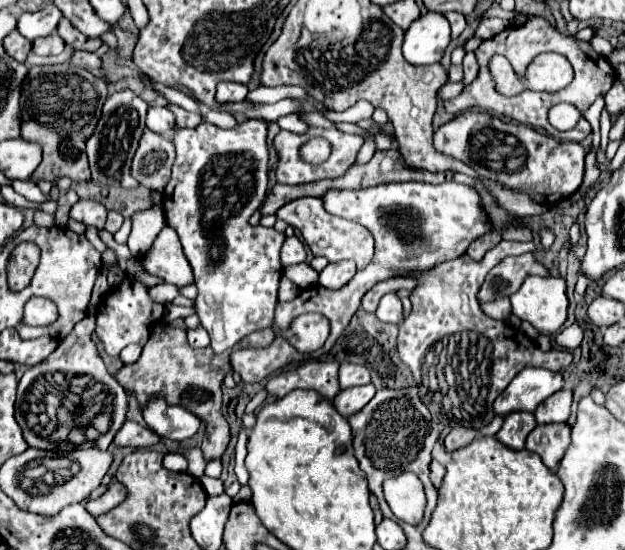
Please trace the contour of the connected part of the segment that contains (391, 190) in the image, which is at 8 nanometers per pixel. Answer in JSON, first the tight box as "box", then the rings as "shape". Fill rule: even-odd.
{"box":[274,181,490,359],"shape":[[[454,181],[442,185],[430,183],[386,183],[360,191],[334,191],[322,197],[326,211],[356,221],[364,225],[376,241],[376,253],[372,263],[358,271],[350,285],[344,285],[338,291],[322,289],[314,285],[304,289],[296,299],[288,303],[278,303],[274,313],[274,329],[288,329],[290,321],[302,313],[322,313],[330,321],[330,337],[322,349],[310,355],[310,359],[318,359],[330,351],[334,341],[342,335],[342,329],[350,323],[352,313],[360,307],[360,299],[366,291],[370,291],[378,281],[404,277],[410,273],[430,271],[432,267],[456,259],[466,253],[468,245],[480,235],[488,233],[490,227],[486,223],[486,213],[480,209],[480,195],[476,189],[468,185],[460,185]]]}

